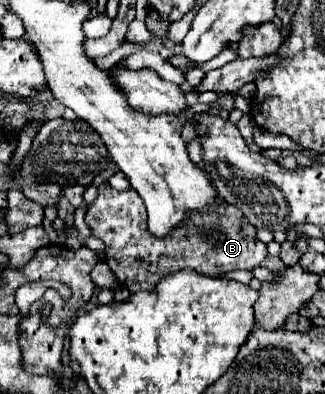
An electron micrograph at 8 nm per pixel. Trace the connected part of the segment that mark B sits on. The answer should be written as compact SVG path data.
M103 183L103 185L99 185L99 195L97 195L95 203L89 205L89 209L87 209L85 221L93 229L93 235L99 237L107 245L107 265L115 273L117 281L121 285L125 285L131 293L137 293L143 289L151 291L165 275L181 271L181 269L193 269L207 277L219 277L221 273L227 273L233 269L249 269L251 271L253 267L261 265L263 259L267 257L267 247L255 239L253 225L249 225L249 221L243 217L243 213L239 213L239 209L235 209L233 205L227 205L227 203L219 203L219 209L207 209L207 213L197 213L197 215L189 213L187 221L185 221L187 225L183 223L179 229L173 229L167 237L157 239L157 237L151 237L151 233L147 229L147 211L145 211L141 197L137 195L137 191L135 189L117 191L109 183Z

